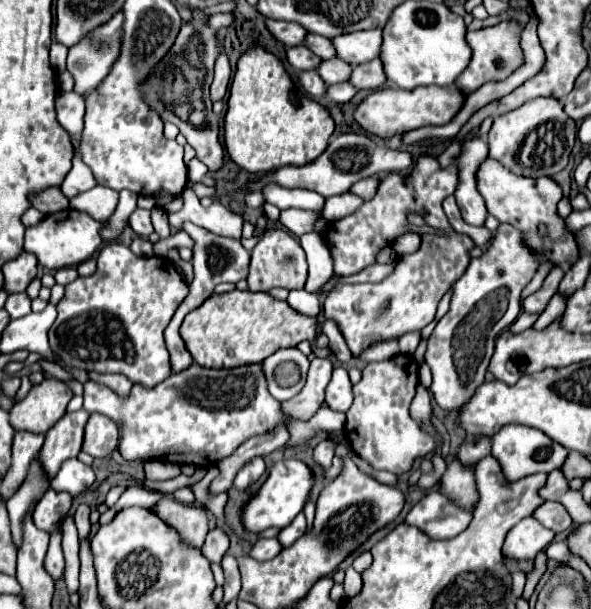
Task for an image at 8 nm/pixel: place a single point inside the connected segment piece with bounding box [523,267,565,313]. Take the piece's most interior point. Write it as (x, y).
(535, 303)

